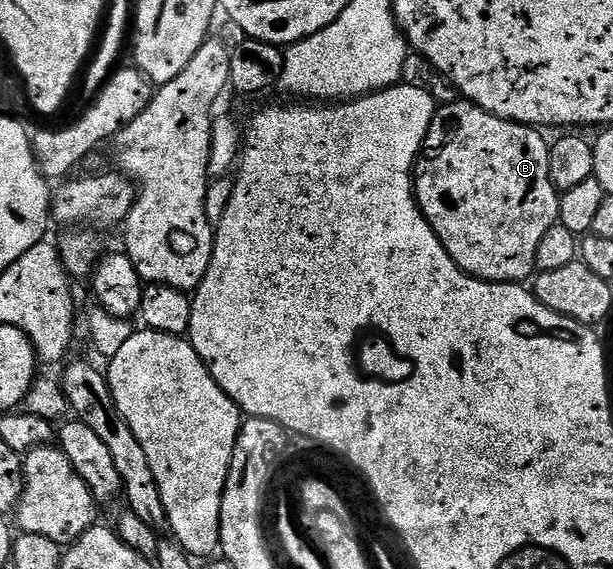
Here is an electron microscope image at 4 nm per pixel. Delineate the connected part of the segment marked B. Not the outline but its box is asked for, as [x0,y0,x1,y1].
[414,99,560,283]

